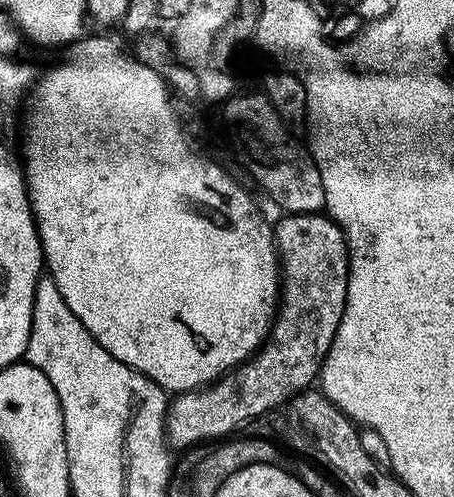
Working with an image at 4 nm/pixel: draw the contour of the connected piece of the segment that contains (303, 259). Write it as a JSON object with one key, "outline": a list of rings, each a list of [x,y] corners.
{"outline":[[[326,212],[283,213],[280,221],[274,222],[275,250],[279,253],[279,276],[281,288],[279,303],[266,341],[259,350],[244,361],[238,369],[228,371],[218,381],[193,393],[180,393],[168,404],[165,436],[168,446],[187,449],[198,441],[211,441],[234,434],[242,421],[251,421],[270,409],[286,406],[298,393],[310,390],[316,384],[329,347],[333,347],[333,335],[341,323],[341,315],[347,302],[347,280],[349,279],[349,255],[347,240],[337,222]]]}

